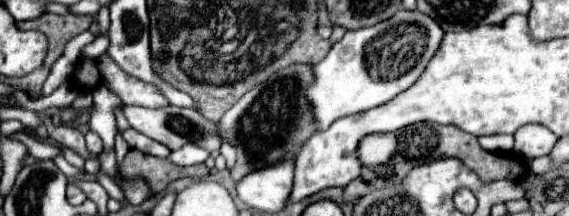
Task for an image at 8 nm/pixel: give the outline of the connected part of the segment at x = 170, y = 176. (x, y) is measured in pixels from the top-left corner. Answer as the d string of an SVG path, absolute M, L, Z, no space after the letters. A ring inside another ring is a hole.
M136 149L128 151L124 161L120 163L120 175L124 179L144 179L152 191L150 197L162 195L174 179L180 177L206 177L208 169L204 163L196 167L176 167L174 163L168 163L168 159L158 159L152 155L144 155Z

